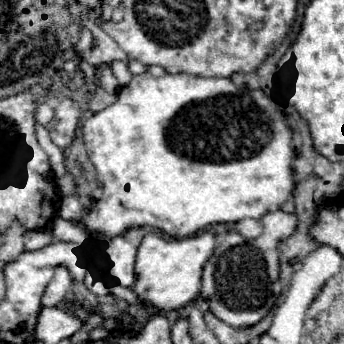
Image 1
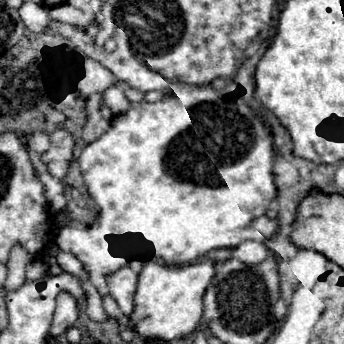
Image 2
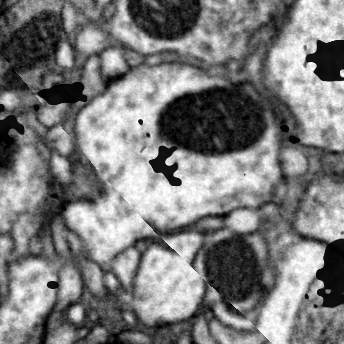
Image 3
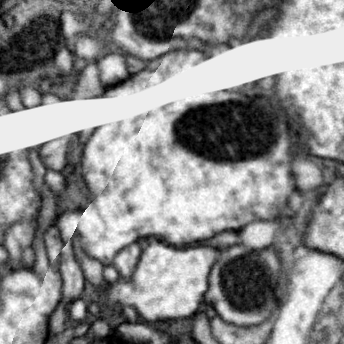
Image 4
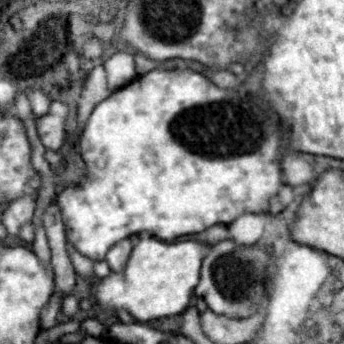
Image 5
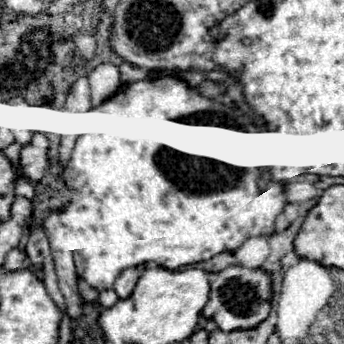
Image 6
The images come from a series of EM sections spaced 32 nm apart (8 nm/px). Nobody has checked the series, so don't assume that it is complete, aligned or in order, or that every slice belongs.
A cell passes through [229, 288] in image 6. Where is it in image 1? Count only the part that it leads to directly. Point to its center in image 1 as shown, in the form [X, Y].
[237, 280]

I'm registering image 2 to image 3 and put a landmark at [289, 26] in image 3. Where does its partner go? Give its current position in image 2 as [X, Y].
[275, 39]

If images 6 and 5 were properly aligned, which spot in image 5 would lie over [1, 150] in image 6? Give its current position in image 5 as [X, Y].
[17, 118]

